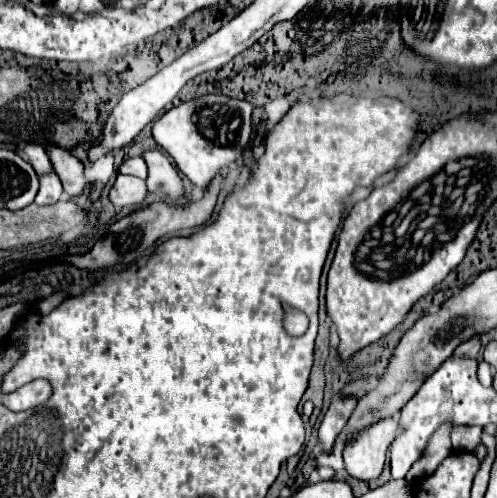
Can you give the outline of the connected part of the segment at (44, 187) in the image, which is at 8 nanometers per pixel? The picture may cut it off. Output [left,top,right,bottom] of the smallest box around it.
[36,174,62,204]

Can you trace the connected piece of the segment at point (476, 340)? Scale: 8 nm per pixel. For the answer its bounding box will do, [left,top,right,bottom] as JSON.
[456,335,481,356]

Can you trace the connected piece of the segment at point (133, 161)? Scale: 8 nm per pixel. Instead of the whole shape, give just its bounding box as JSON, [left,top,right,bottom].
[120,156,146,178]

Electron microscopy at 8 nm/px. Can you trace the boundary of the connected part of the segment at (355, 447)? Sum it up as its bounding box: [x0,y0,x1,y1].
[344,416,398,482]

